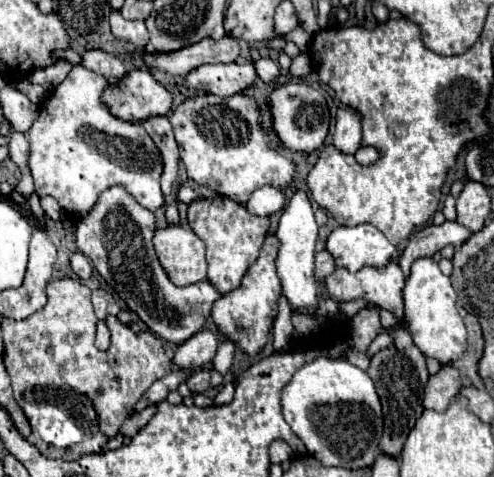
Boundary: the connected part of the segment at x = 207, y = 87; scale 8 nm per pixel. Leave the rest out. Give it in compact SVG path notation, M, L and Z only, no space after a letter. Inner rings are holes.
M203 64L191 70L185 80L191 88L215 96L233 96L253 84L257 72L253 64Z

